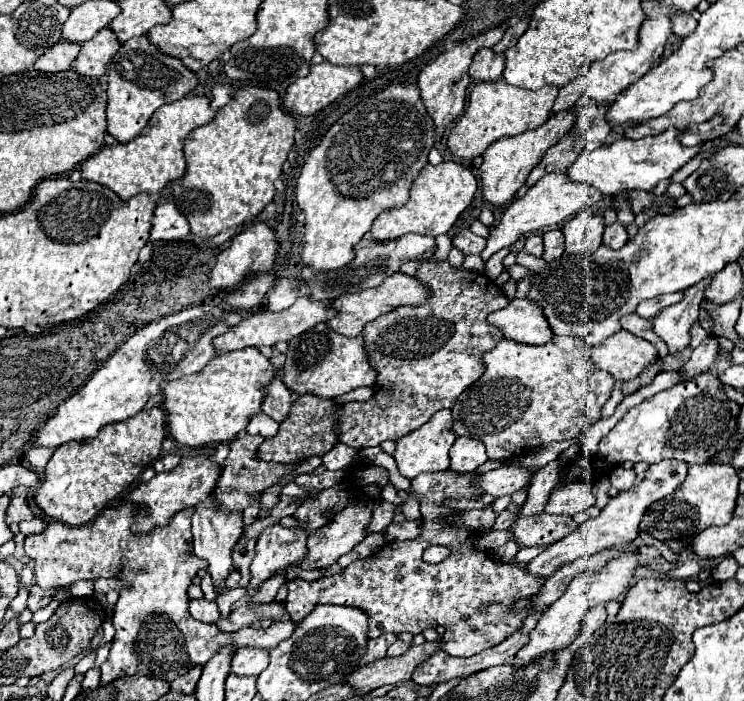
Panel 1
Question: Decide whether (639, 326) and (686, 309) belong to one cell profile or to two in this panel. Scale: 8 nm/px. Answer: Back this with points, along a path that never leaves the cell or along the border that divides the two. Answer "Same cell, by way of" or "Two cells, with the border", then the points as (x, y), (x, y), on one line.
Two cells, with the border (653, 320), (654, 333), (656, 333), (656, 335), (658, 335), (658, 337), (660, 337), (660, 339), (664, 341), (664, 343), (666, 343), (667, 354)

